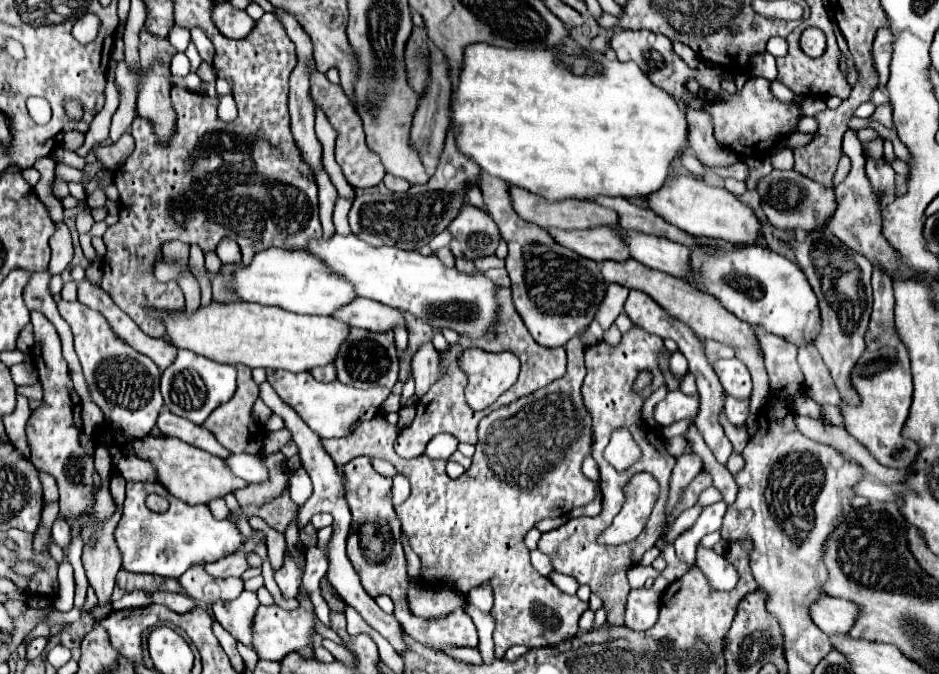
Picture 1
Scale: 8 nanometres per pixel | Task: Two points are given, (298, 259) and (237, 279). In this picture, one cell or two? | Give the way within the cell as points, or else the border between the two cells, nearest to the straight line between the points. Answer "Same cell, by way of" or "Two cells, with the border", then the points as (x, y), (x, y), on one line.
Same cell, by way of (268, 281)

